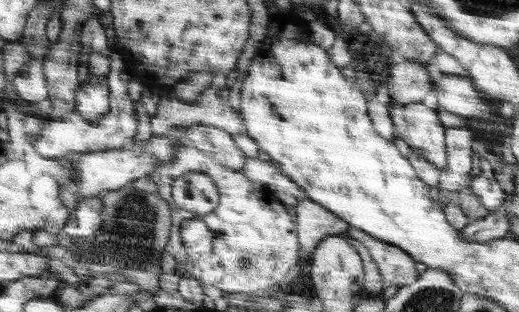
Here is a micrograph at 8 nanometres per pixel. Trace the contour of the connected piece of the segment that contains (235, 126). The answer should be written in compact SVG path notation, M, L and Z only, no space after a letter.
M218 71L212 78L209 88L204 90L201 96L198 96L198 101L184 102L176 97L162 98L157 105L157 113L151 116L151 132L152 136L159 136L167 132L175 126L184 126L185 124L206 124L220 128L231 134L238 134L240 137L247 133L244 123L244 118L240 111L234 112L228 100L223 100L220 97L220 92L226 87L226 75L222 71Z

